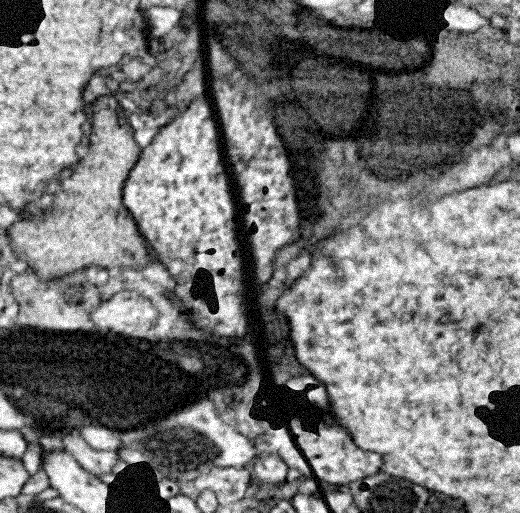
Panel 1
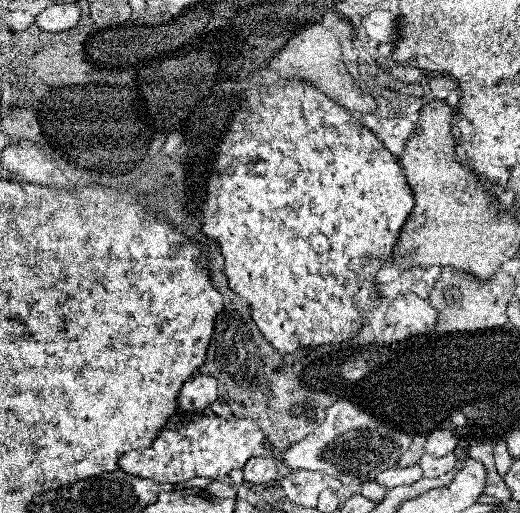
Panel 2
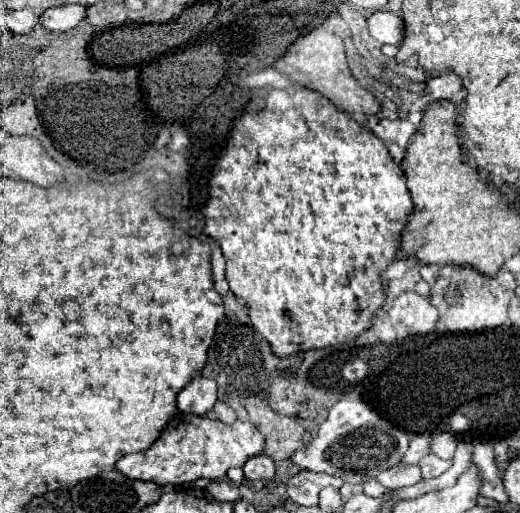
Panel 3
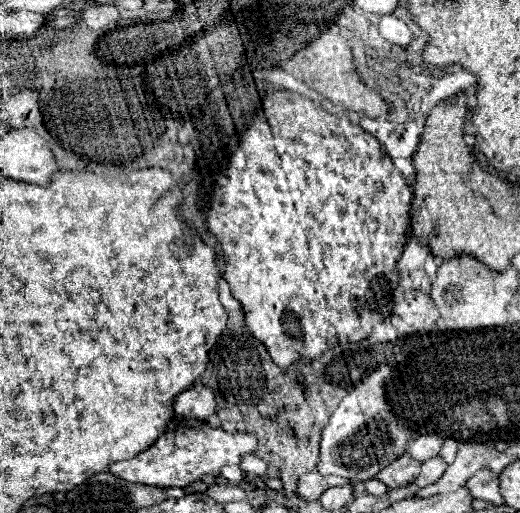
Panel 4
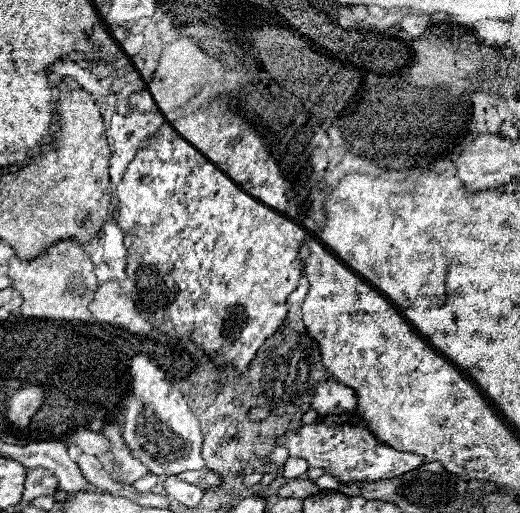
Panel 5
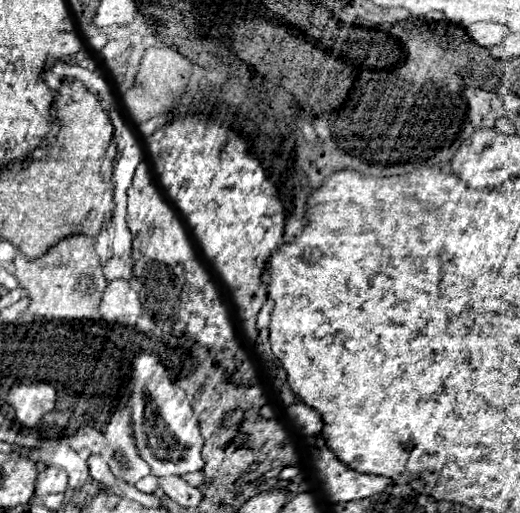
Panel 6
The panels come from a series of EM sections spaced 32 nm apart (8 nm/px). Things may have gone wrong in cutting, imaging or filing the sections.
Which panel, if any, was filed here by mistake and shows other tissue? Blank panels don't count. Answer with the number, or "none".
none

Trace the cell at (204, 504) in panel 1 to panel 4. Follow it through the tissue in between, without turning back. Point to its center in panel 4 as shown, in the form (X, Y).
(333, 499)

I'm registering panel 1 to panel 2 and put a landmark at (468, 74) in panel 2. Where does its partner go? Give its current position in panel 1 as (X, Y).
(69, 70)

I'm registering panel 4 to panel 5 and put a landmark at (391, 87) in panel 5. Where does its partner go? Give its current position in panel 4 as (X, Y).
(119, 79)

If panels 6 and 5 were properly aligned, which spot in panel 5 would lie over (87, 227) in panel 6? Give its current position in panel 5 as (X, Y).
(78, 227)

